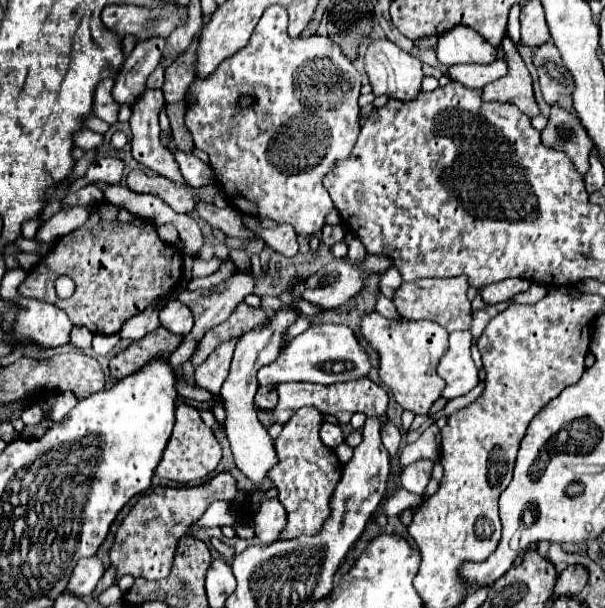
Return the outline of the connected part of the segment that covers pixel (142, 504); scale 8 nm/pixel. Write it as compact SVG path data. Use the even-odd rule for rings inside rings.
M218 473L214 479L196 487L154 487L152 491L142 495L118 527L116 541L110 549L110 561L114 567L118 567L118 577L130 573L134 577L144 577L150 581L166 579L171 572L178 539L188 531L190 523L202 517L210 503L226 501L230 503L230 507L234 507L238 519L250 519L258 513L264 499L278 497L278 489L272 487L266 491L246 493L244 501L238 501L238 495L238 479L234 479L230 473Z

